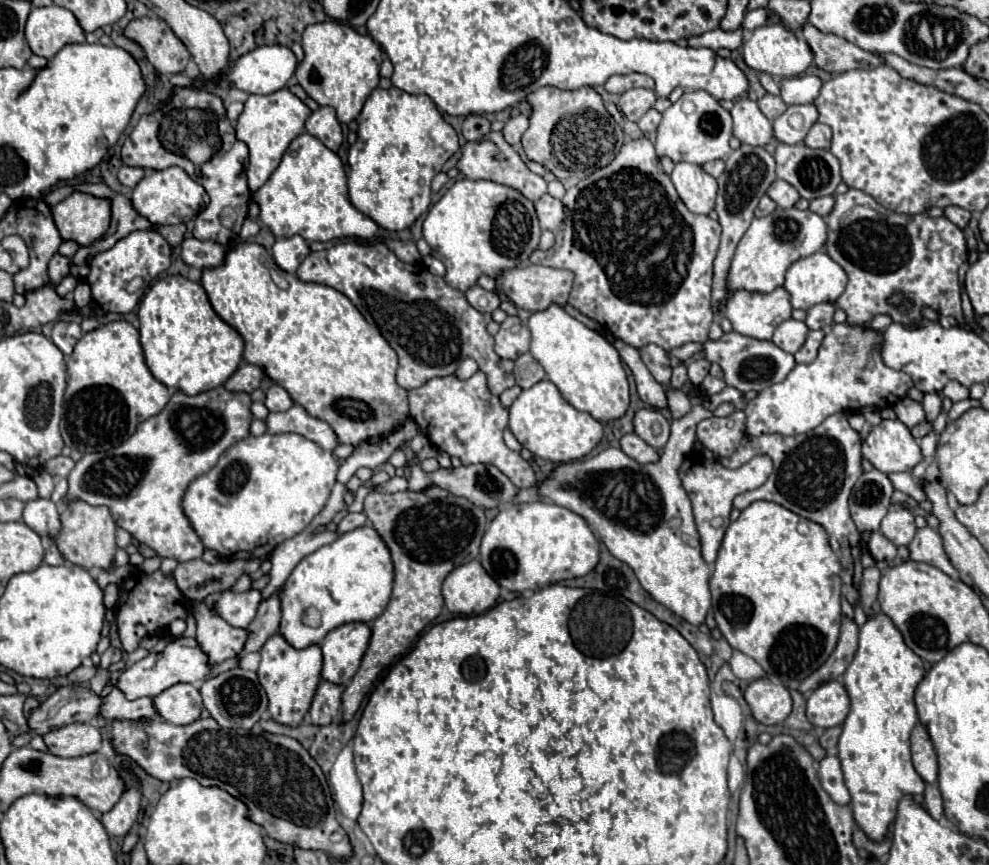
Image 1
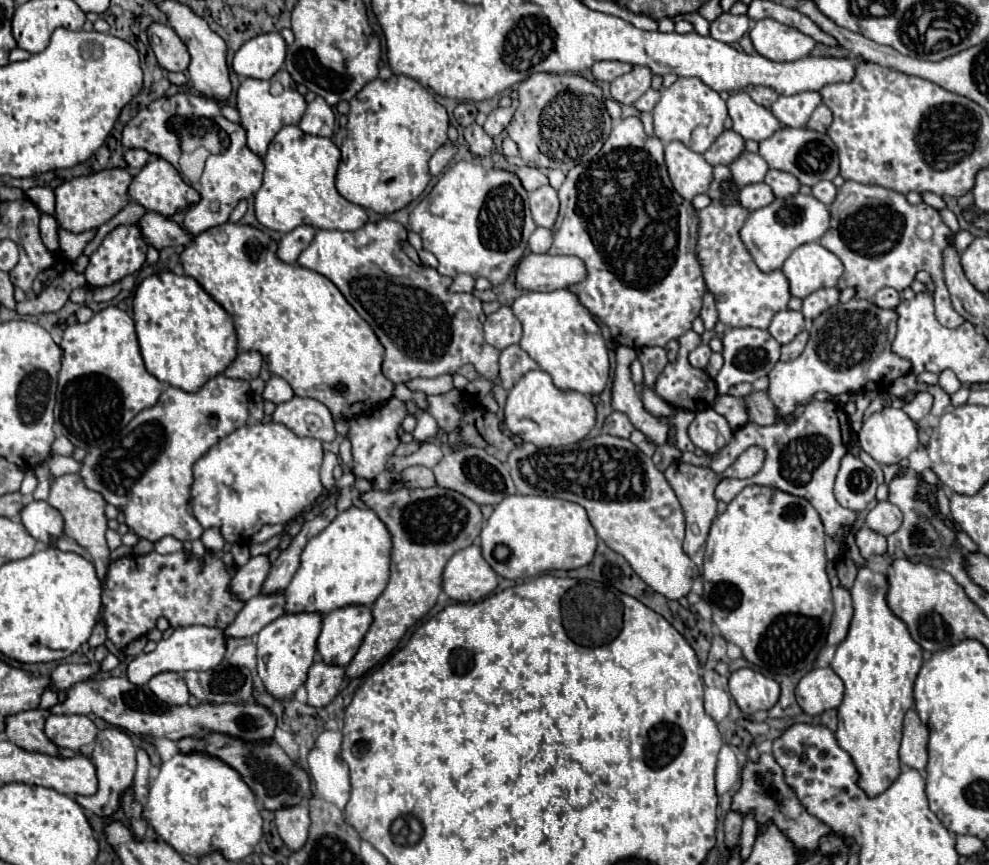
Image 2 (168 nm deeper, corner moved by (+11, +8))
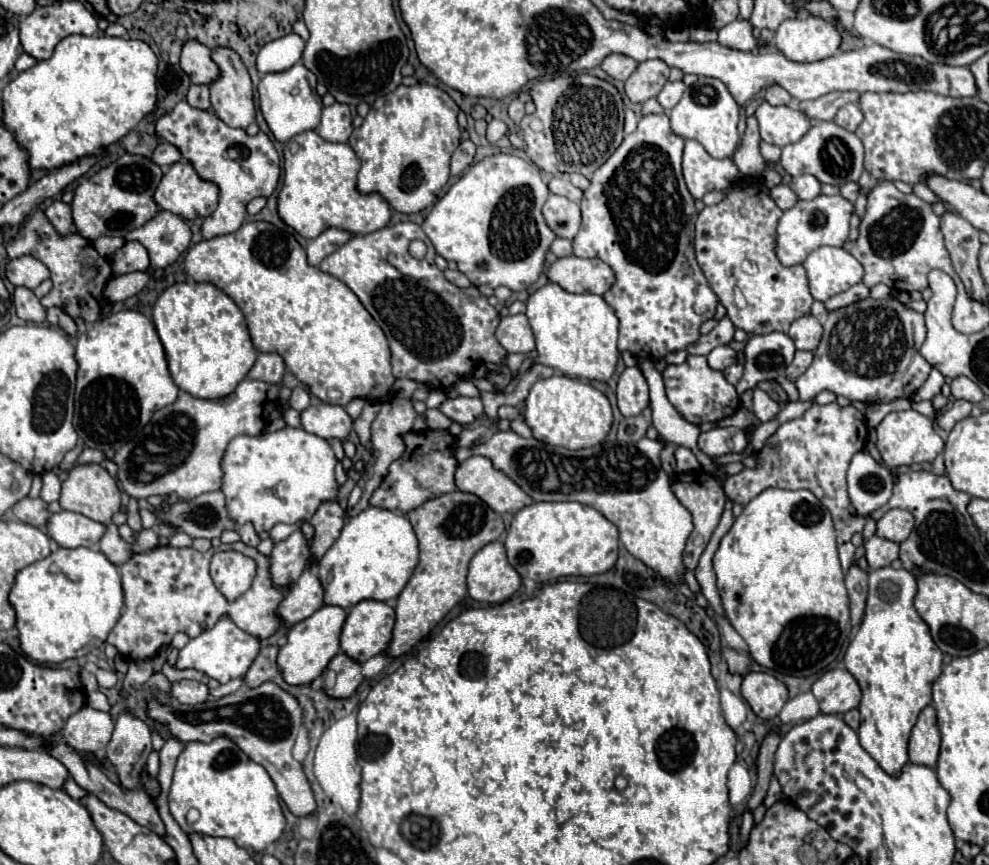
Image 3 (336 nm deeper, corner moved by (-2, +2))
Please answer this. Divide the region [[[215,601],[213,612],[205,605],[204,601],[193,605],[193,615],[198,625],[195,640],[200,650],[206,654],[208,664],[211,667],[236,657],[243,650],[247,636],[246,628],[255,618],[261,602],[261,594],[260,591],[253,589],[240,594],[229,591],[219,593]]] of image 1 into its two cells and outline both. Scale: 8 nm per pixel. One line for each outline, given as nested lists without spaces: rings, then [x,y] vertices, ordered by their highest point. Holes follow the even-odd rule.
[[[248,590],[235,594],[234,591],[219,593],[213,604],[213,613],[223,618],[233,628],[248,628],[253,622],[261,602],[260,591]]]
[[[204,601],[193,605],[193,608],[198,625],[195,640],[200,650],[206,654],[211,667],[236,657],[243,650],[246,629],[233,628],[213,613]]]

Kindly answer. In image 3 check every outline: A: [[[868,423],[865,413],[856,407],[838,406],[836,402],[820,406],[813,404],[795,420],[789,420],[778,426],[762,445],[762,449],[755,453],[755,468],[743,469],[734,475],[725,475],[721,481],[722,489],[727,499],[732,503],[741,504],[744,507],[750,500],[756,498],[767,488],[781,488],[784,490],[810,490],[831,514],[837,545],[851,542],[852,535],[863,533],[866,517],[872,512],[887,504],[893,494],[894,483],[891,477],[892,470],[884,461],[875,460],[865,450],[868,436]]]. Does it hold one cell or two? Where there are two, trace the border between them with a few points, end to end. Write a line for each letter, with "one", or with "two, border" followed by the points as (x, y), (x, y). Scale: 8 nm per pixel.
A: two, border (864, 449), (859, 450), (849, 461), (846, 470), (846, 493), (851, 505), (865, 517)

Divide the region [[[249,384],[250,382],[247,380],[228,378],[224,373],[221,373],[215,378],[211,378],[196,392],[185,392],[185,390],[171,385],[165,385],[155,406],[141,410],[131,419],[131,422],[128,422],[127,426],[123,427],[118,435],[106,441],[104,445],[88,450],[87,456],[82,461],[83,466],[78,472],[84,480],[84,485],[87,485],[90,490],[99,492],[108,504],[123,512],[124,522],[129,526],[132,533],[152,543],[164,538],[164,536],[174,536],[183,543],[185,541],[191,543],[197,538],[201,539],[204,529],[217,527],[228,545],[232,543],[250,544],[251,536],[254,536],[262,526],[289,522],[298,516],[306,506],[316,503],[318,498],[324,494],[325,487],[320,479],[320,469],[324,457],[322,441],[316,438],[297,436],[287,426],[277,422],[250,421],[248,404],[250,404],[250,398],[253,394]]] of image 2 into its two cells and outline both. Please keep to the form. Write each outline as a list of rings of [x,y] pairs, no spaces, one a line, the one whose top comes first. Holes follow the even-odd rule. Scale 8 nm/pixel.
[[[221,373],[211,378],[196,392],[185,392],[165,385],[155,406],[141,410],[118,435],[106,441],[104,445],[88,450],[82,461],[83,466],[78,472],[84,480],[84,485],[99,492],[108,504],[123,512],[124,522],[137,537],[152,543],[164,536],[174,536],[183,543],[201,539],[203,526],[193,516],[190,507],[194,464],[218,440],[251,420],[248,404],[253,394],[249,384],[247,380],[228,378]]]
[[[249,421],[211,446],[194,464],[190,507],[203,529],[217,527],[226,543],[248,543],[266,524],[285,524],[324,494],[320,469],[324,457],[322,441],[297,436],[277,422]]]

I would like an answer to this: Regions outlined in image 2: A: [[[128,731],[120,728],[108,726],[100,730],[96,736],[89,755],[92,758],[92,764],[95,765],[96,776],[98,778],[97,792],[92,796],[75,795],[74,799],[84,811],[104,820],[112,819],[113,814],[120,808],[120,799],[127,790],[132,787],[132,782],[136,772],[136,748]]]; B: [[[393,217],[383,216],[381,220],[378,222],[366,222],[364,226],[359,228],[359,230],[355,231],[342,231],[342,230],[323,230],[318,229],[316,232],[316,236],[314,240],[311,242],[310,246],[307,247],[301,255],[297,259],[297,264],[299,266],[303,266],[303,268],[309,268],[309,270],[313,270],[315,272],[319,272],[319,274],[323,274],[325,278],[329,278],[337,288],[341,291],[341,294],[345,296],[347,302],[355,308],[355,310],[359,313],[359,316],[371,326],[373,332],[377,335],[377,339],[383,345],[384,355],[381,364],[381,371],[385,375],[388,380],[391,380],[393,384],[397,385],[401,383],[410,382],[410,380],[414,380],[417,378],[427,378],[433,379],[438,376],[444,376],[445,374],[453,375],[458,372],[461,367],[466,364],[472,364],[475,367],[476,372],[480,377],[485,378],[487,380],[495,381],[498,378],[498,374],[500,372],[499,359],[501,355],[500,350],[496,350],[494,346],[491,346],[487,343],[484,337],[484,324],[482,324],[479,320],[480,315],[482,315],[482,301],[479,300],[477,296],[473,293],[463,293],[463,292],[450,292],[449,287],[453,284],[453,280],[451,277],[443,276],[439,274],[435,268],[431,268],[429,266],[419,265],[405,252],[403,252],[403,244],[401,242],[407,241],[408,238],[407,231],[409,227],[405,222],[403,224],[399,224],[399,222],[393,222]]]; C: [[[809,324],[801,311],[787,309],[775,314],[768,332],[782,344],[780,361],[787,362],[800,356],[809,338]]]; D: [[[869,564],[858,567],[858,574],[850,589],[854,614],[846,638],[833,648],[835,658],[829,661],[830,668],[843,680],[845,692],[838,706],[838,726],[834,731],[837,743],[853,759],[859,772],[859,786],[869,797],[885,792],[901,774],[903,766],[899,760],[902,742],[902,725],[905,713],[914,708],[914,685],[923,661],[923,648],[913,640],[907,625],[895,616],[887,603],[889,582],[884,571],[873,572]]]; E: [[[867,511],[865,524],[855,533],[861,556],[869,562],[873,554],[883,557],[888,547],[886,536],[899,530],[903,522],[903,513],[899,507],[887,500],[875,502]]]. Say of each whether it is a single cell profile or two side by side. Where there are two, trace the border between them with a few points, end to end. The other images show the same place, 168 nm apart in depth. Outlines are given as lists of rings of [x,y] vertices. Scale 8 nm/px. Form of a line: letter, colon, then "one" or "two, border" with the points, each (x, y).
A: one
B: one
C: two, border (807, 328), (794, 337), (782, 345)
D: one
E: two, border (864, 525), (875, 531), (885, 536)

